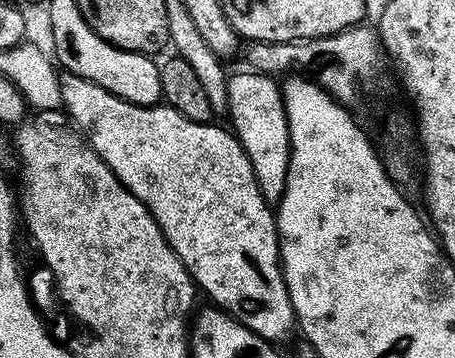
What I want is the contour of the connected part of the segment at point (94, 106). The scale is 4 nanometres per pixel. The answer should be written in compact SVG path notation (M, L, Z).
M63 70L59 74L58 80L60 81L62 107L68 116L69 122L82 132L86 142L90 144L90 148L103 159L108 165L108 169L112 169L114 176L150 210L152 217L160 225L168 245L172 245L176 257L180 257L180 261L188 269L190 276L194 278L195 284L201 290L202 287L206 290L207 297L214 302L211 304L217 305L226 314L231 315L237 323L242 323L253 335L259 335L267 341L282 339L290 330L295 330L294 310L292 309L292 301L288 297L286 282L282 276L282 260L278 253L278 221L271 204L267 203L266 198L260 193L260 185L256 181L252 165L248 161L240 141L234 136L233 130L227 129L225 126L223 126L224 128L217 127L217 122L214 121L197 123L188 117L184 117L176 108L169 105L141 107L135 103L129 103L112 93L108 93L108 89L104 89L100 85L96 85L71 71Z

